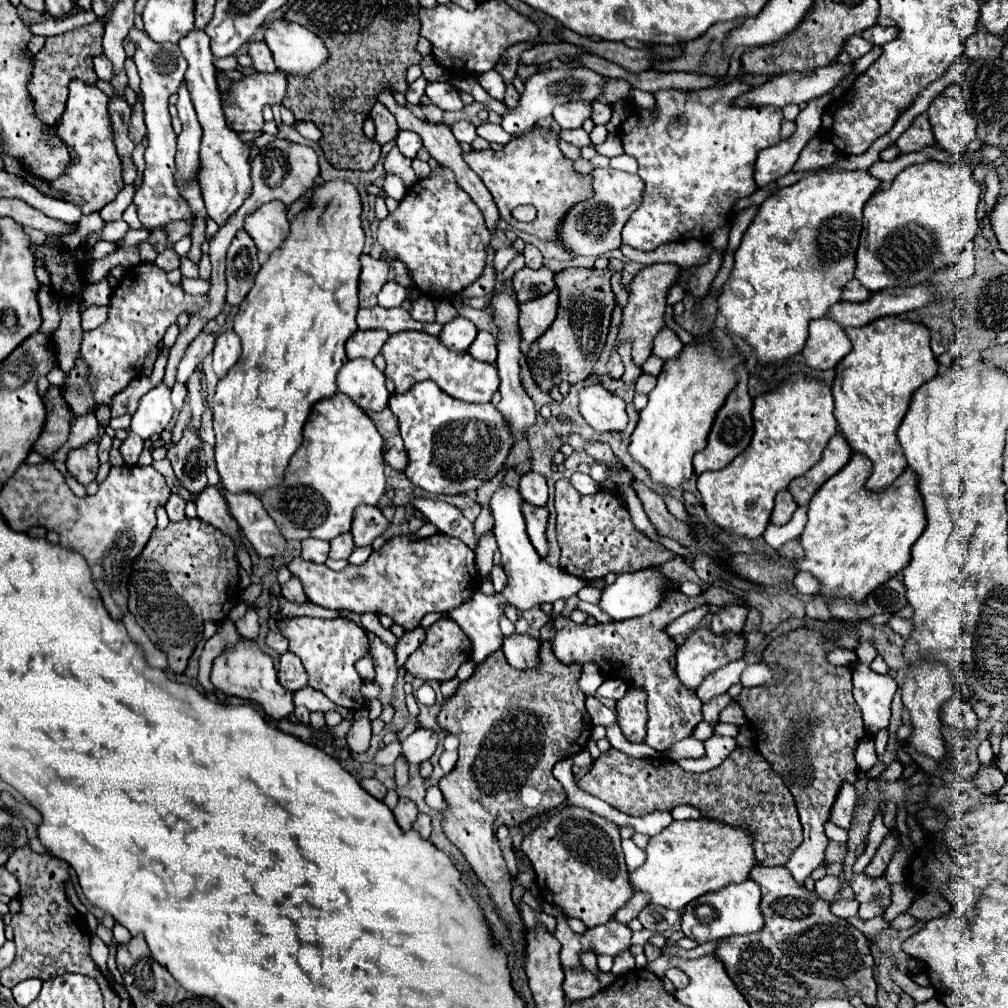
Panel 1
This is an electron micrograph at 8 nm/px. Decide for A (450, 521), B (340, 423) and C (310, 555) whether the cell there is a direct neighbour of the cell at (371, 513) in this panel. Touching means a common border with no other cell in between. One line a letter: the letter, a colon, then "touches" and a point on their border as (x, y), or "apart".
A: apart
B: touches (354, 510)
C: apart

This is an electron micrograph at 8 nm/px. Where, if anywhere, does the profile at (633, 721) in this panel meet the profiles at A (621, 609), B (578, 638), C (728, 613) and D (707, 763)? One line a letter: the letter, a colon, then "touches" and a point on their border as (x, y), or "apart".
A: apart
B: touches (646, 707)
C: apart
D: apart

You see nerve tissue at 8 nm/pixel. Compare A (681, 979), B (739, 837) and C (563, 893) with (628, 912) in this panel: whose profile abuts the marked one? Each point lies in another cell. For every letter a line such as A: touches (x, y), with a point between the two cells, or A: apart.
A: apart
B: touches (645, 892)
C: touches (625, 903)

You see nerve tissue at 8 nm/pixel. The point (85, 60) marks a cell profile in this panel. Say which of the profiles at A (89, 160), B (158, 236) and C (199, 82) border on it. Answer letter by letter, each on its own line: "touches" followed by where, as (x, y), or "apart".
A: touches (67, 96)
B: apart
C: apart

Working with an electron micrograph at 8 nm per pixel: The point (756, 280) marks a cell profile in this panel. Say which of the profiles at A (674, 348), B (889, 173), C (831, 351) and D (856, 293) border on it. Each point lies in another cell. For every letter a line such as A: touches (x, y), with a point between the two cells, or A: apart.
A: apart
B: touches (875, 177)
C: touches (807, 330)
D: touches (843, 287)

